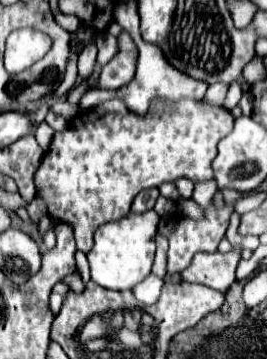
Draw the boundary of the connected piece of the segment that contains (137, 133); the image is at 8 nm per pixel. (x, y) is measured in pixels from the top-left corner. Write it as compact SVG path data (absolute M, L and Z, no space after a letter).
M118 99L88 111L92 113L76 115L68 129L54 133L50 151L34 175L36 191L44 199L48 215L74 229L76 247L82 253L90 251L92 235L102 223L128 215L140 191L180 177L192 183L212 179L216 145L234 127L228 109L194 99L182 99L174 107L154 99L150 115L134 115Z

